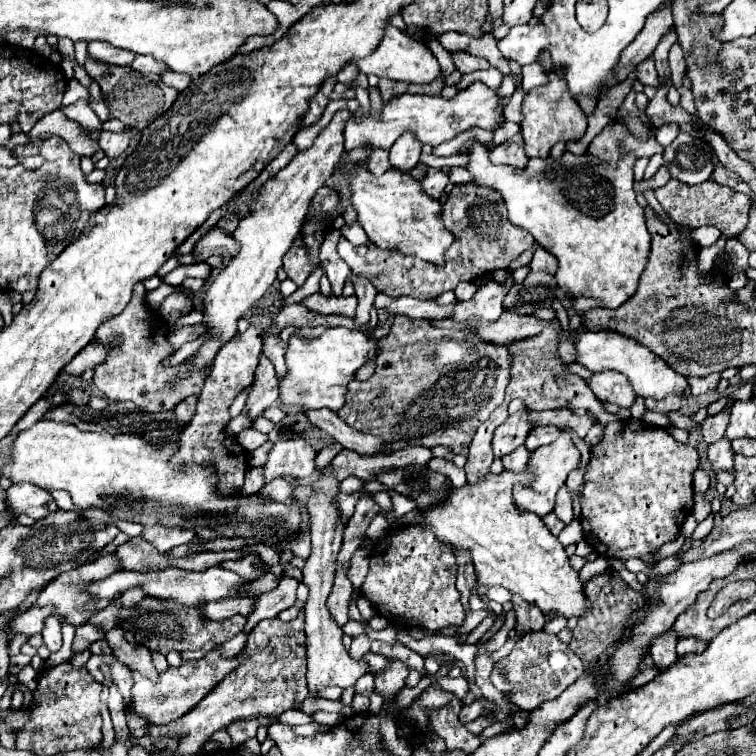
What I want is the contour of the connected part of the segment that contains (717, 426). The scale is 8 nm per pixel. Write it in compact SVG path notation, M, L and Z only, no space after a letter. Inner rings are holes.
M729 408L721 410L717 416L711 416L709 420L703 420L701 432L703 432L705 442L707 442L707 444L713 444L713 442L721 440L723 434L725 434L727 424L729 424Z

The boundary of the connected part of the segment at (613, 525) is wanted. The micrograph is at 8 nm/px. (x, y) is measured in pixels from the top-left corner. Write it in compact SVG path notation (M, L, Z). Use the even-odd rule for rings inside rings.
M619 420L605 426L603 438L591 448L581 496L585 542L605 558L639 558L655 568L657 550L677 540L683 520L693 508L693 472L697 452L673 440L659 426L643 420Z

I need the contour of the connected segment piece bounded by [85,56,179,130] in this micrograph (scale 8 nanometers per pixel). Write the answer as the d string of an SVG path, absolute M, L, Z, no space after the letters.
M87 56L85 70L101 86L103 102L109 108L111 118L121 120L127 128L135 128L135 130L147 128L155 118L163 116L173 106L173 102L177 100L177 94L179 94L175 88L165 86L159 76L139 74L129 66L111 66L111 64L97 62Z

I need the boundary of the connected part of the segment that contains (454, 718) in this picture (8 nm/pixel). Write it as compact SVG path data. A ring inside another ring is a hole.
M453 698L445 708L431 712L431 728L445 740L447 752L465 750L467 754L473 754L479 748L481 740L459 722L459 712L461 712L461 700Z

